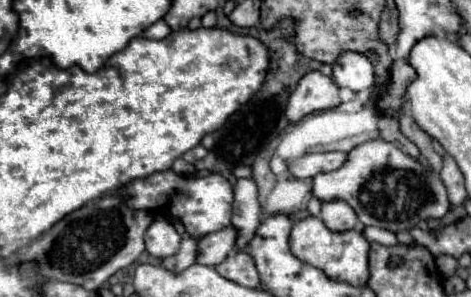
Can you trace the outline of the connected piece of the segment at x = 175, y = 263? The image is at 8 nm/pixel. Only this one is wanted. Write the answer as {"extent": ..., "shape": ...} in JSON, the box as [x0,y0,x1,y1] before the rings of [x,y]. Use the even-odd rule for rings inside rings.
{"extent":[161,237,197,273],"shape":[[[185,237],[185,239],[181,241],[181,249],[179,249],[179,253],[173,255],[173,257],[163,259],[161,265],[167,267],[169,271],[179,273],[179,271],[187,269],[191,263],[195,263],[195,257],[197,257],[197,241],[195,241],[193,237]]]}

